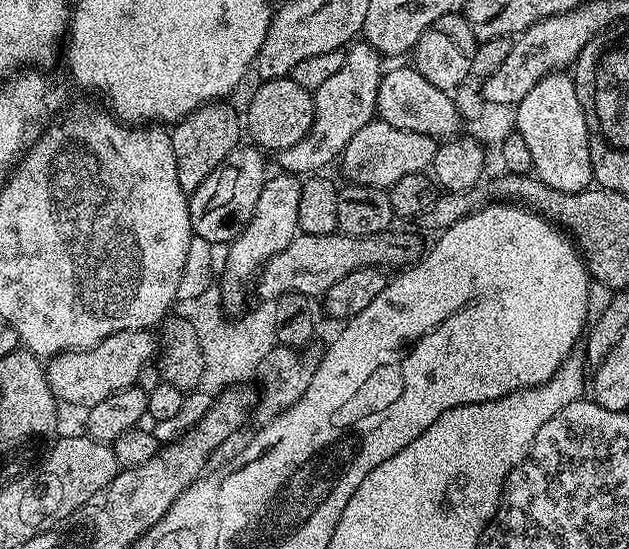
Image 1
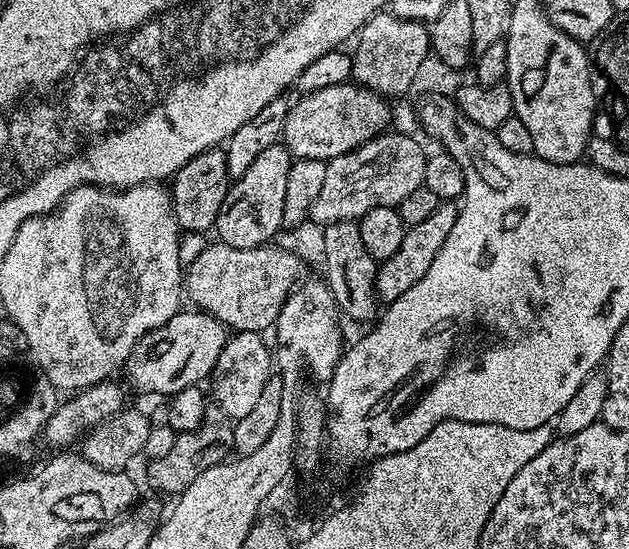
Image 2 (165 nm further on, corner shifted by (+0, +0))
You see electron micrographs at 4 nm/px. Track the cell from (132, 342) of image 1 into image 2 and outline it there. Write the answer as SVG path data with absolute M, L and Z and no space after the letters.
M181 310L170 322L158 326L150 334L146 334L132 348L127 360L122 365L122 372L128 375L128 380L140 392L153 392L156 396L167 398L178 390L186 390L186 386L194 386L207 381L218 362L218 354L222 354L224 343L228 341L229 333L220 321L199 310Z

